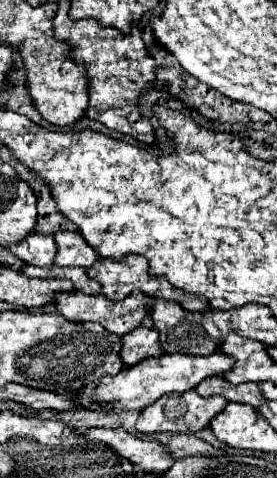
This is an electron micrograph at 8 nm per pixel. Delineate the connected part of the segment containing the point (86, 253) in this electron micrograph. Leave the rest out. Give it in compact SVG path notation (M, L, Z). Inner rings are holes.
M59 231L53 235L57 241L55 265L59 267L91 267L97 259L97 251L87 245L81 233Z

